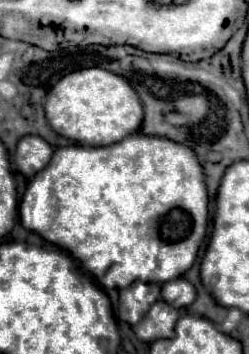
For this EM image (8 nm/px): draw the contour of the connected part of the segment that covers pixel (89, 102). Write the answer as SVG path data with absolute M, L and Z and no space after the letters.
M101 67L81 69L65 75L47 93L45 115L55 133L73 139L81 145L105 147L135 133L143 121L143 105L131 85Z

